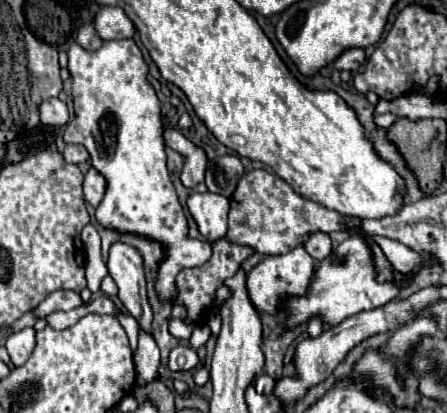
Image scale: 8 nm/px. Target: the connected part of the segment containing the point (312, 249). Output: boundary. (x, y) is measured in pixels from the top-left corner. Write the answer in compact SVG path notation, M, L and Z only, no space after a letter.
M314 233L306 243L304 249L308 251L308 255L316 261L322 261L324 257L330 255L332 247L330 247L330 237L326 233Z

